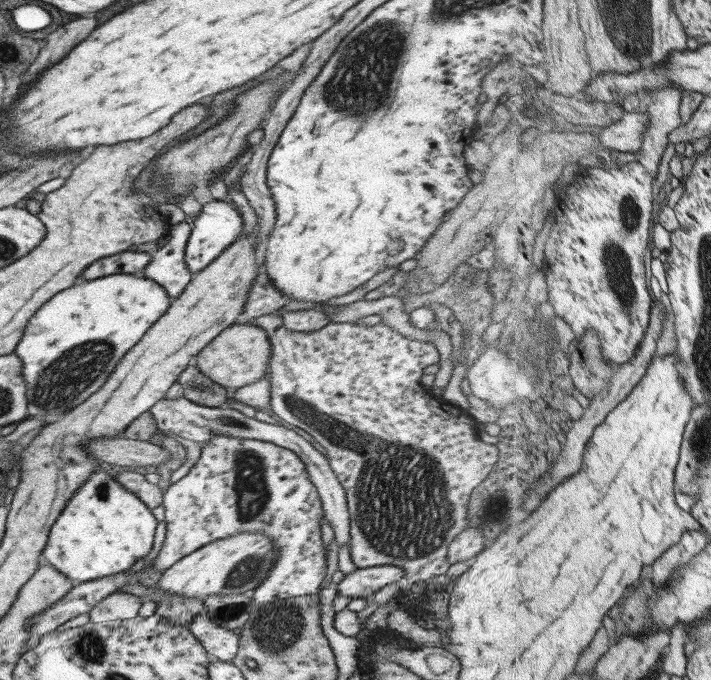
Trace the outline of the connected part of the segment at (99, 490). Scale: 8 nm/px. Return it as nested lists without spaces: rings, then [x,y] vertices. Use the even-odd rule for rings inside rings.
[[[100,467],[92,472],[88,481],[76,489],[76,493],[68,499],[66,507],[62,509],[62,513],[58,515],[50,529],[47,544],[44,551],[41,552],[41,556],[43,562],[52,565],[68,578],[77,581],[78,584],[100,579],[126,571],[138,559],[146,557],[153,547],[156,526],[158,526],[158,522],[151,509],[136,494],[117,482],[115,476],[112,476],[108,470]]]

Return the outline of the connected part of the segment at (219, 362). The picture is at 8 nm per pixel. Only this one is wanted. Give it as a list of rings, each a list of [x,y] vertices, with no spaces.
[[[236,322],[211,340],[197,355],[196,367],[212,381],[233,391],[260,381],[269,370],[272,344],[266,330],[248,322]]]

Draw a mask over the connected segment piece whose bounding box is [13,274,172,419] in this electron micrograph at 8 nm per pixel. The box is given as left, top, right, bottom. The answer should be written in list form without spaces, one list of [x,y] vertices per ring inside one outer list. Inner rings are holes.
[[[112,274],[55,294],[26,323],[14,354],[22,360],[28,415],[62,418],[82,405],[114,372],[122,356],[168,310],[168,294],[137,274]]]

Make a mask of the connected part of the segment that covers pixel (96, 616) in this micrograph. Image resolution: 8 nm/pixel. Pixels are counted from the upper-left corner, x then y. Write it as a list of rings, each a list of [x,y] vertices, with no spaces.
[[[115,592],[98,602],[88,615],[93,623],[103,623],[115,620],[127,621],[138,616],[144,599],[124,592]]]

